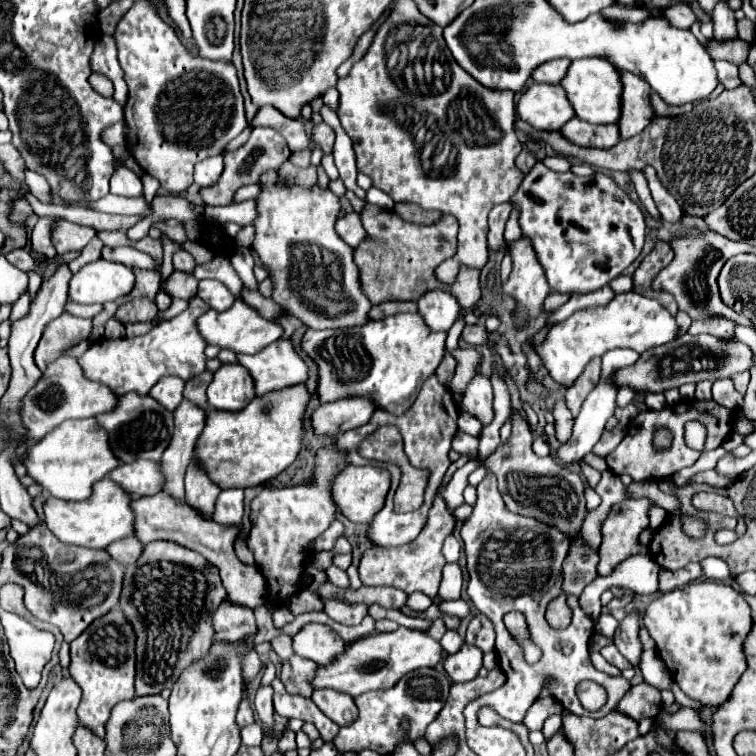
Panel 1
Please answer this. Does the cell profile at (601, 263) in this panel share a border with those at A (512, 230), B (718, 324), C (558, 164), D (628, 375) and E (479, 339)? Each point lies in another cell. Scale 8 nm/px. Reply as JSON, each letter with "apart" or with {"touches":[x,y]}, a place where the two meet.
{"A":{"touches":[518,221]},"B":"apart","C":{"touches":[552,169]},"D":"apart","E":"apart"}

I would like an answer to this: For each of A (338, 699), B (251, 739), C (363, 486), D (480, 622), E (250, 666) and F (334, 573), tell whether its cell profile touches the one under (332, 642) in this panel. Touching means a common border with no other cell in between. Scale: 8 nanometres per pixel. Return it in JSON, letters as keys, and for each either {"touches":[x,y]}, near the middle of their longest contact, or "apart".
{"A":"apart","B":"apart","C":"apart","D":"apart","E":"apart","F":"apart"}

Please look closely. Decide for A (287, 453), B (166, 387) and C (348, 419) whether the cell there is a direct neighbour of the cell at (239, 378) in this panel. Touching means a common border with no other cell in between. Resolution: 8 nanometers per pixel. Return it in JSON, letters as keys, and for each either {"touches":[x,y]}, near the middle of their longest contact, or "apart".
{"A":{"touches":[232,411]},"B":"apart","C":"apart"}

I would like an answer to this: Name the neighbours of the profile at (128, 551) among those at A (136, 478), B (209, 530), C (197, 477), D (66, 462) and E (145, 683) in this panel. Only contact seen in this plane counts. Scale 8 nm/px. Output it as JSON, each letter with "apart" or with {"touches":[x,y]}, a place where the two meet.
{"A":"apart","B":{"touches":[138,539]},"C":"apart","D":"apart","E":{"touches":[137,559]}}

